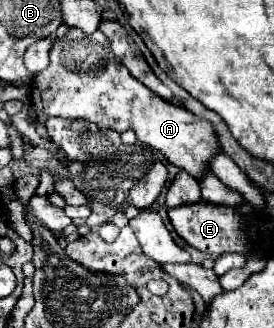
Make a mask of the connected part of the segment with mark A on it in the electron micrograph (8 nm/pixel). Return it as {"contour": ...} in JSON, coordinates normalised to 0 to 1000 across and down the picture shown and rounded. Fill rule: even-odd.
{"contour":[[[255,85],[219,122],[197,122],[182,171],[182,201],[161,226],[139,226],[153,244],[124,232],[124,250],[109,256],[117,317],[139,317],[139,299],[153,311],[153,329],[131,335],[131,366],[153,384],[168,384],[175,360],[212,354],[241,366],[343,372],[358,390],[401,390],[438,409],[489,396],[511,433],[591,463],[620,500],[715,543],[737,537],[759,512],[759,488],[803,457],[774,378],[693,348],[672,323],[591,305],[511,256],[416,171],[401,128],[365,91],[307,104],[299,91]],[[234,213],[255,220],[255,232],[234,232]]]}

